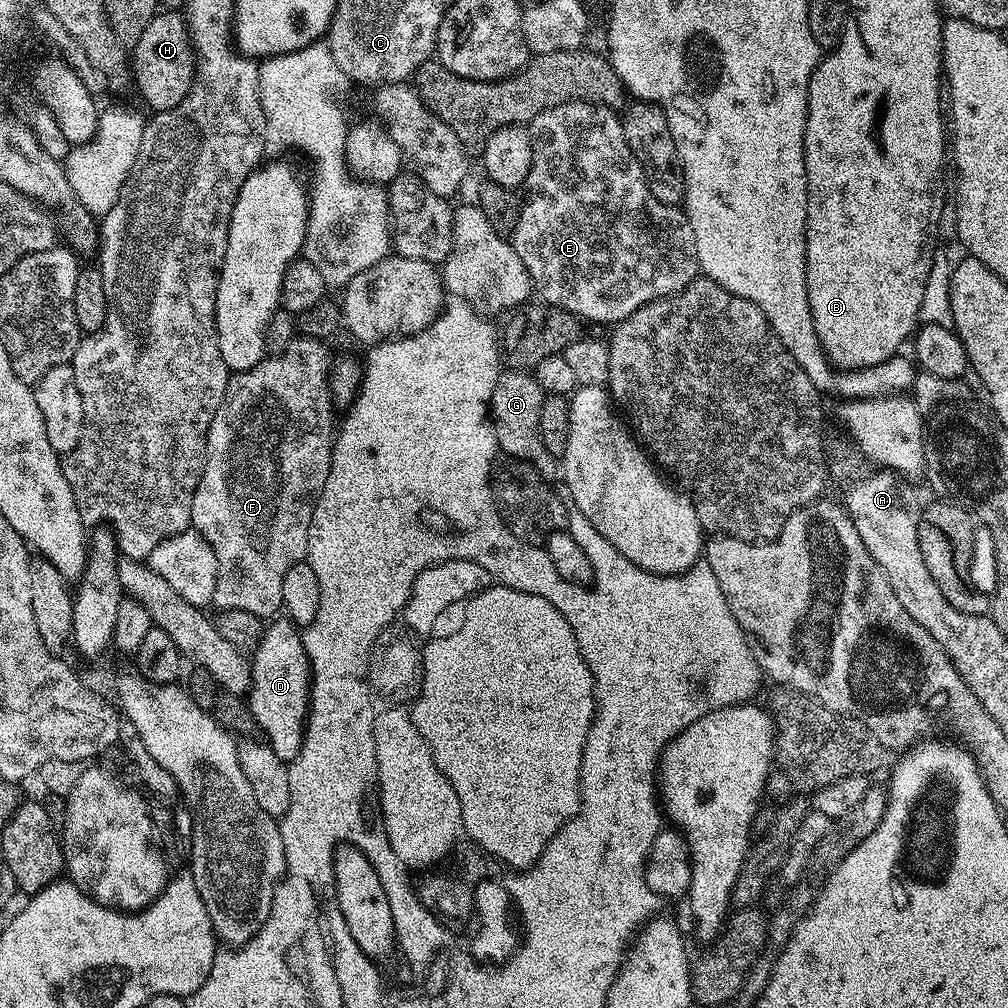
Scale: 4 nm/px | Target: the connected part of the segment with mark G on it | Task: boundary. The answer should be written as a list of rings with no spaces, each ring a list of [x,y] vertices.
[[[524,370],[501,371],[494,386],[490,405],[492,429],[496,431],[496,447],[504,456],[513,456],[522,462],[530,462],[534,470],[549,482],[558,476],[558,457],[546,450],[542,442],[542,430],[538,430],[538,421],[542,414],[542,402],[546,393],[540,389],[535,375]]]

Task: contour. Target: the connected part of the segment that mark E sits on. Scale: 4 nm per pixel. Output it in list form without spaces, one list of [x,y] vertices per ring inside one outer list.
[[[571,100],[562,106],[542,110],[542,114],[538,114],[538,118],[532,120],[528,133],[532,143],[532,165],[530,166],[530,174],[522,185],[518,226],[512,231],[510,243],[518,254],[518,258],[522,258],[522,266],[526,266],[532,279],[533,289],[538,293],[538,296],[540,292],[539,299],[543,303],[554,308],[565,308],[584,322],[593,320],[596,324],[615,326],[630,314],[634,314],[634,310],[638,310],[655,300],[661,300],[664,296],[672,296],[675,292],[680,292],[689,282],[697,279],[700,263],[696,253],[694,230],[690,230],[688,215],[677,205],[658,202],[658,198],[654,198],[654,194],[650,194],[648,179],[644,177],[644,171],[638,158],[634,158],[634,154],[626,142],[621,117],[613,109],[608,108],[605,104]]]

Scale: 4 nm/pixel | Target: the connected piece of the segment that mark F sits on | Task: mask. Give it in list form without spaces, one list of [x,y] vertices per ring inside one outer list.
[[[297,338],[284,352],[265,355],[264,359],[258,362],[258,366],[245,372],[237,372],[229,379],[222,406],[218,406],[218,414],[214,414],[214,422],[210,424],[208,431],[208,445],[206,446],[202,478],[192,503],[191,527],[200,533],[201,538],[211,546],[216,555],[218,570],[216,571],[212,604],[217,609],[246,610],[261,618],[275,617],[284,606],[282,581],[286,579],[286,573],[289,572],[290,566],[301,563],[307,557],[310,522],[314,514],[314,506],[318,502],[322,486],[326,486],[326,474],[330,474],[330,462],[332,461],[332,442],[334,439],[332,412],[334,413],[334,405],[330,383],[330,365],[333,363],[334,356],[328,353],[328,346],[323,340]]]

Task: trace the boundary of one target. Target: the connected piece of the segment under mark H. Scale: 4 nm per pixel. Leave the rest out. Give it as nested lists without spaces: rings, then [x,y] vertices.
[[[161,10],[154,18],[150,18],[150,26],[146,26],[142,38],[130,52],[130,76],[134,81],[134,88],[136,84],[141,98],[152,107],[153,113],[170,110],[174,106],[178,106],[178,102],[182,102],[182,98],[186,98],[186,94],[192,89],[192,80],[196,76],[197,67],[198,53],[192,46],[192,34],[188,21],[176,10]]]

